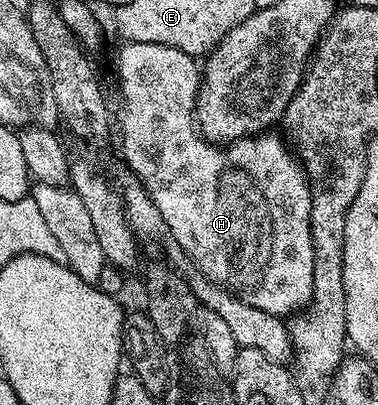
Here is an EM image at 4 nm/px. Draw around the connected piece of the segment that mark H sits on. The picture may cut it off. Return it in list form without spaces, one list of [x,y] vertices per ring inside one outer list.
[[[124,42],[119,46],[116,80],[120,83],[124,160],[133,172],[131,175],[148,191],[154,206],[161,212],[167,233],[200,267],[197,269],[201,275],[266,314],[288,318],[311,305],[314,282],[312,191],[297,153],[284,145],[283,135],[275,136],[272,130],[223,146],[205,140],[194,115],[202,79],[197,57],[174,46],[150,42]]]

